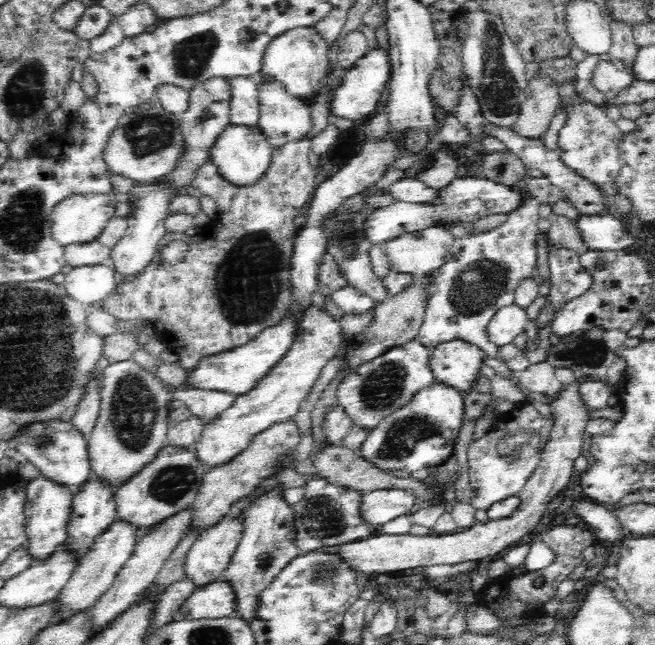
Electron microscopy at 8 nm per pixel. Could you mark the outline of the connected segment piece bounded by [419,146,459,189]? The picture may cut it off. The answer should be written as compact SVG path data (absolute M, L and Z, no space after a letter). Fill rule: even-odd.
M447 146L446 148L446 151L439 152L434 156L434 164L429 170L421 172L419 180L422 183L433 188L444 189L456 178L459 173L459 157Z

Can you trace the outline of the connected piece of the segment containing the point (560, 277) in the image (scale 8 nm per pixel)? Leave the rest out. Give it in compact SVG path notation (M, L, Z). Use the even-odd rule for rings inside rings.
M560 249L549 253L552 285L538 317L538 328L552 321L559 308L575 296L586 292L591 284L591 275L581 266L579 256L574 251Z

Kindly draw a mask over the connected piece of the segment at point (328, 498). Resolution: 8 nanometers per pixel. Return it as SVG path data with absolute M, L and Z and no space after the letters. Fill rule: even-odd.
M312 476L305 484L305 495L298 503L293 505L295 510L295 524L297 525L297 535L295 543L302 552L314 549L324 549L326 547L341 547L345 544L360 543L370 538L374 530L369 530L367 524L360 515L359 504L363 493L345 485L336 485L326 478Z

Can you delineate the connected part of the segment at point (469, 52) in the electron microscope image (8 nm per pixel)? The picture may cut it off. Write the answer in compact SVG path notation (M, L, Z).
M486 10L474 12L465 11L466 32L462 40L463 70L468 72L469 81L472 83L474 92L477 93L481 104L482 115L485 120L496 124L501 128L511 129L520 118L521 104L527 99L526 69L522 55L516 53L511 38L505 31L504 21L496 14Z

